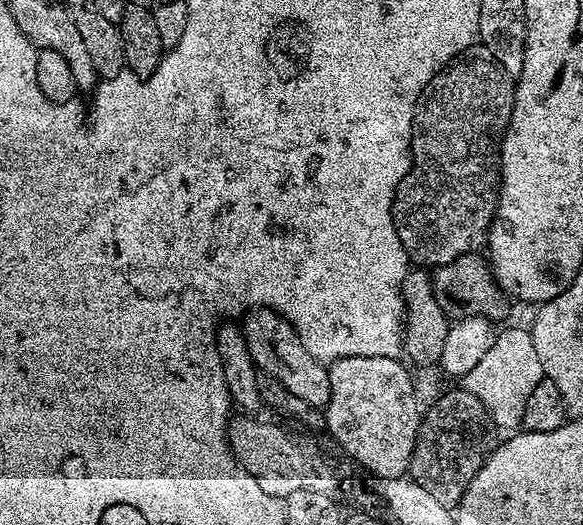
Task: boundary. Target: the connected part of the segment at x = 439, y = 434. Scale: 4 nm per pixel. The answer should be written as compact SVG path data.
M456 386L453 392L442 393L429 408L427 405L420 422L420 431L416 433L416 445L407 475L418 486L422 486L422 490L427 490L438 502L442 502L442 506L455 509L466 494L470 482L478 474L478 470L482 470L486 458L496 449L496 435L496 423L490 418L486 406L482 406L482 402L478 402L478 398L474 398L474 394L470 394L465 388Z

